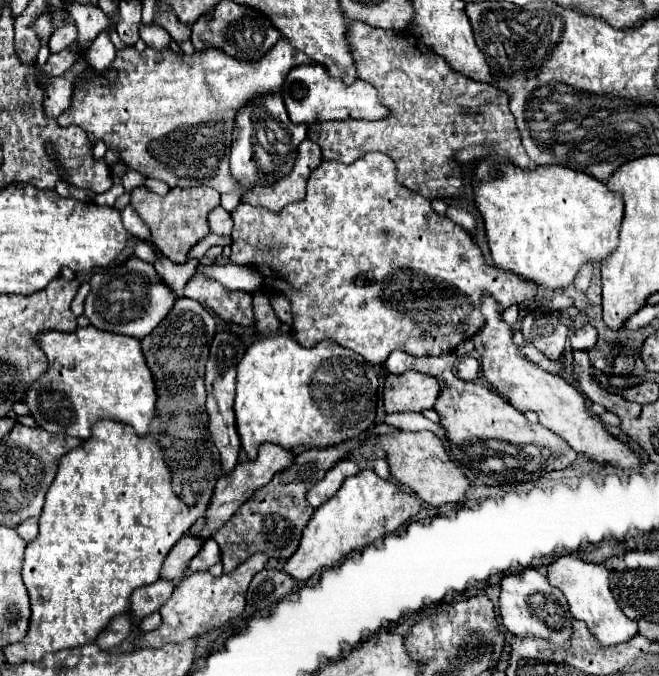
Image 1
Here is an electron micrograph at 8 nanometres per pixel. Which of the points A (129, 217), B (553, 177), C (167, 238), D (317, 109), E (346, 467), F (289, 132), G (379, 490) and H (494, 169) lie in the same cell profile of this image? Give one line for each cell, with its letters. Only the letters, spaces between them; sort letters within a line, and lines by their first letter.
A
B H
C
D
E
F
G

